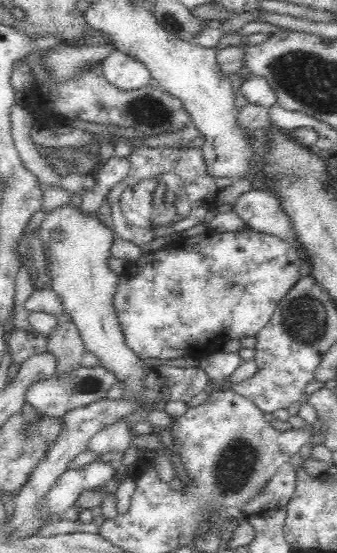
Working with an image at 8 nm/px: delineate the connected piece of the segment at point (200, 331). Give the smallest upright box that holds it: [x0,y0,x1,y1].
[113,226,301,360]

